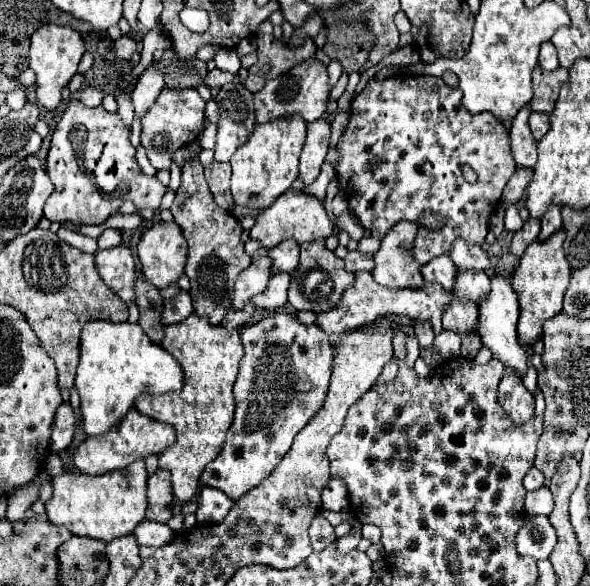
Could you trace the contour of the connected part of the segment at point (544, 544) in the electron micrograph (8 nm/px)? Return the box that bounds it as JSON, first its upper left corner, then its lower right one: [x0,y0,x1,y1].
[516,516,556,558]

